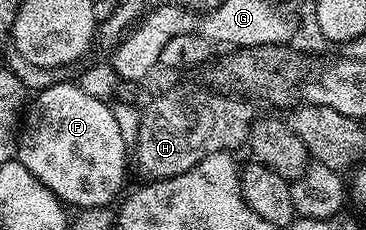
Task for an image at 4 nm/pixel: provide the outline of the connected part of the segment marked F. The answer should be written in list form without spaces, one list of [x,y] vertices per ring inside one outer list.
[[[67,82],[62,84],[53,84],[48,86],[42,92],[37,93],[29,101],[28,107],[24,112],[24,119],[21,121],[20,127],[17,129],[17,153],[16,158],[25,166],[30,173],[36,178],[40,178],[40,182],[44,182],[44,186],[48,186],[48,190],[52,190],[52,194],[56,194],[63,205],[71,206],[75,204],[75,209],[83,208],[105,208],[113,205],[113,200],[117,201],[123,195],[122,183],[126,180],[126,164],[128,168],[128,145],[124,138],[120,136],[119,127],[116,126],[116,119],[113,117],[112,107],[103,97],[93,96],[82,89],[81,83]]]

